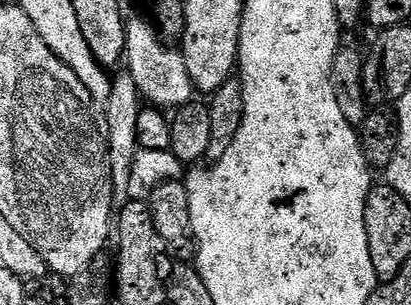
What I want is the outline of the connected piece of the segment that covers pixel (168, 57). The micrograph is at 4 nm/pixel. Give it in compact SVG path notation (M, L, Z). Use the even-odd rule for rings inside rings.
M130 18L125 24L124 62L129 63L127 73L135 81L142 100L162 109L181 107L195 95L191 77L187 77L187 65L183 65L180 50L166 47L152 26L142 19Z

